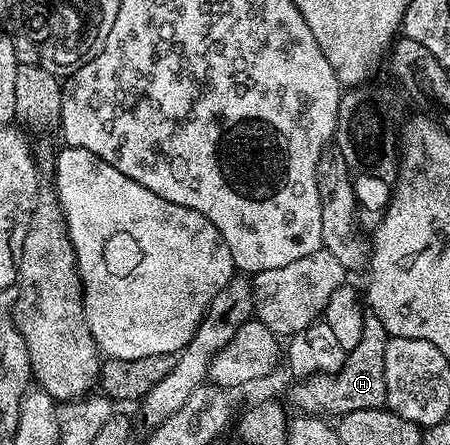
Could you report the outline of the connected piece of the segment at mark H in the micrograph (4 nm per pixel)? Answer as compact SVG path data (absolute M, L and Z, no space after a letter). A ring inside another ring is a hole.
M364 309L363 315L365 328L361 332L361 340L357 340L357 348L349 351L343 367L336 374L310 374L294 383L290 405L295 405L299 414L342 416L354 410L382 410L386 407L385 348L389 336L373 311Z

